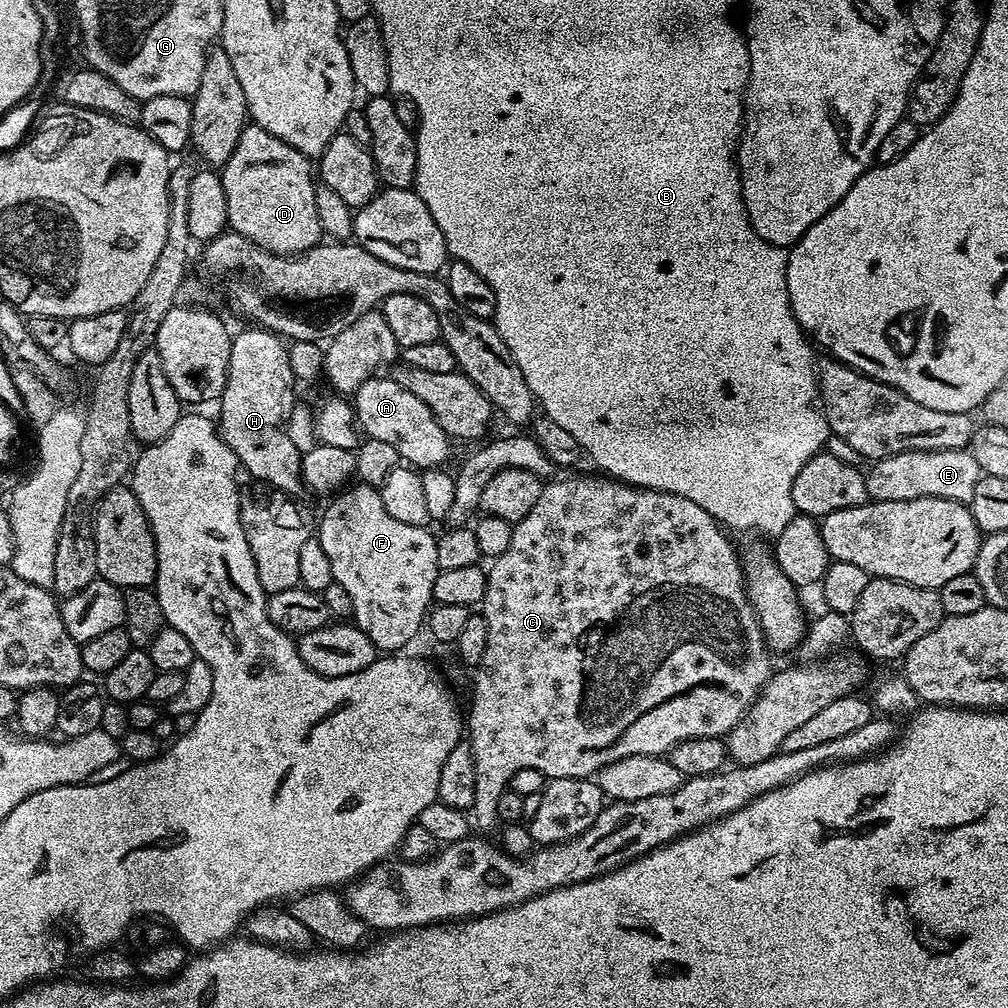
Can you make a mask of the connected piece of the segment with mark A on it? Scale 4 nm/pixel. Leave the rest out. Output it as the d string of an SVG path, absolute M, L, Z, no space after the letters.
M387 375L371 376L362 382L362 386L358 386L354 393L354 411L361 433L369 440L394 446L405 465L417 470L447 465L450 438L442 426L438 426L434 414L430 414L430 406L426 406L422 398L414 398L410 390L402 390L402 386Z

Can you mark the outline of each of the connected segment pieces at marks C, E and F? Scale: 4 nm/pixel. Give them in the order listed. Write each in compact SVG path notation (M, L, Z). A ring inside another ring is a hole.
M595 475L549 479L530 514L512 525L506 554L491 561L482 605L488 627L486 654L482 654L482 662L475 665L476 693L472 696L472 709L466 712L466 740L474 754L474 802L470 812L475 827L477 824L484 832L497 827L498 798L502 798L518 770L538 770L548 780L592 778L605 764L622 758L664 756L671 753L673 746L687 740L727 737L748 707L759 698L774 671L773 653L764 643L764 631L748 601L741 557L736 557L736 548L728 541L729 533L719 522L706 514L702 506L690 502L690 498L653 488L634 488L615 478Z
M963 448L903 452L875 461L869 468L872 469L867 469L864 478L869 497L886 502L906 502L914 498L950 498L959 504L971 505L974 486L978 486L982 475L971 451Z
M353 483L335 493L327 502L324 517L318 520L318 539L326 558L332 563L332 579L346 589L352 603L352 620L362 629L366 638L374 642L381 653L396 654L415 638L426 624L426 617L433 607L434 578L441 572L438 566L436 536L428 528L398 522L386 511L379 487Z

